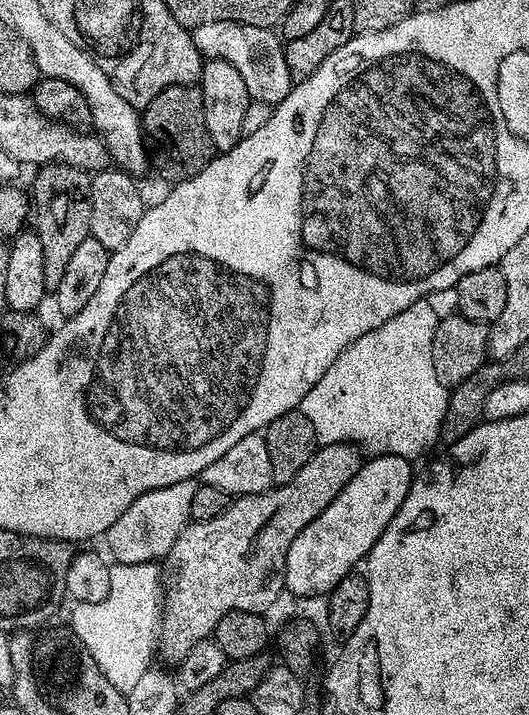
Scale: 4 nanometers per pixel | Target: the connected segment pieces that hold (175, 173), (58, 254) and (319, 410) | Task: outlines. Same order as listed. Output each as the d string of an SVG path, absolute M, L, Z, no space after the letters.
M196 84L170 86L154 98L142 110L144 131L156 139L154 148L154 168L169 185L180 184L186 178L194 178L212 160L214 149L210 134L206 130L206 110L204 99Z
M45 164L30 187L34 205L34 230L42 238L42 258L46 261L46 286L55 290L66 274L66 265L74 250L90 234L90 186L92 176L80 168L65 164Z
M427 299L414 302L414 306L406 306L402 314L394 314L390 322L382 322L378 330L370 330L370 334L362 334L358 342L346 346L342 354L322 374L322 378L302 398L299 411L310 422L316 431L317 441L325 444L368 444L369 453L378 456L401 456L415 461L416 456L432 448L440 440L442 418L446 414L449 389L438 382L438 374L434 370L432 347L434 346L434 330L437 326L434 309L428 305Z

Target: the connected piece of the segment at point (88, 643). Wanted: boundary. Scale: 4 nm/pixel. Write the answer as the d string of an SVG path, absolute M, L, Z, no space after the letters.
M156 562L113 563L110 567L110 594L107 598L102 602L76 604L73 607L71 635L76 635L81 640L79 643L86 649L90 660L96 664L97 670L106 678L106 682L125 694L134 690L138 678L142 678L142 674L146 674L146 670L153 667L154 657L158 652L158 633L162 628L162 576L160 580L159 567L161 565Z

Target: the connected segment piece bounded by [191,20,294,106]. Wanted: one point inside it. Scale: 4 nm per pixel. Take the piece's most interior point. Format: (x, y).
(257, 54)

